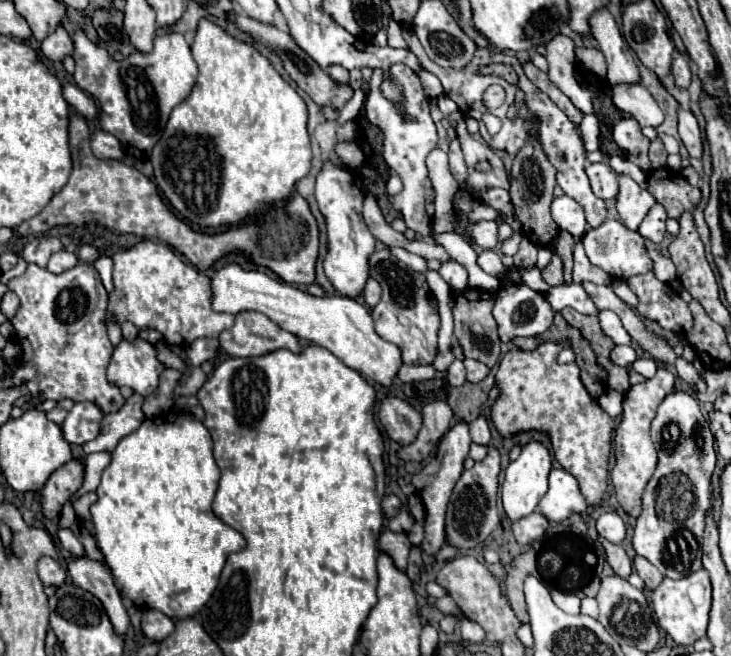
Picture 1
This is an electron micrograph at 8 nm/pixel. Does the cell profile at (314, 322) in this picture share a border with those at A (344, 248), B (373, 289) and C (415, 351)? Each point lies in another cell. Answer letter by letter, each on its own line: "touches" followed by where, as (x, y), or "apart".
A: touches (347, 297)
B: touches (365, 303)
C: touches (385, 339)

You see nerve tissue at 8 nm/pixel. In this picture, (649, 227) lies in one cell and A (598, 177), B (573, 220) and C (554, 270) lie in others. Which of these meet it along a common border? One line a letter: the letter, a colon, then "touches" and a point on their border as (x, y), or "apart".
A: apart
B: apart
C: apart

